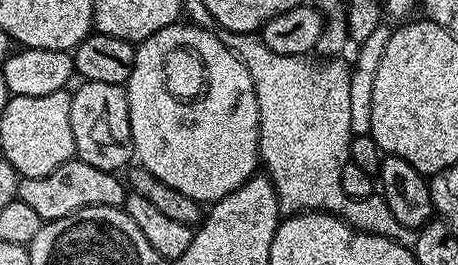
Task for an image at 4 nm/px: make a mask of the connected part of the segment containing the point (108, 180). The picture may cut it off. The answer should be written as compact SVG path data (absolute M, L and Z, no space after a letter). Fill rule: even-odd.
M73 159L62 163L50 175L41 177L20 177L16 196L22 203L26 203L40 217L41 222L62 219L79 209L91 205L123 206L126 196L126 185L119 181L116 173L107 173L98 167L90 167L90 163Z

